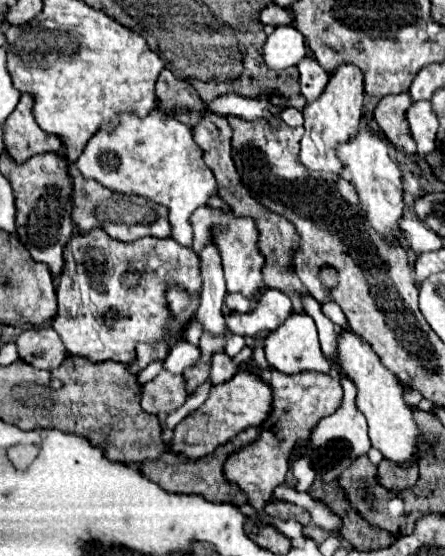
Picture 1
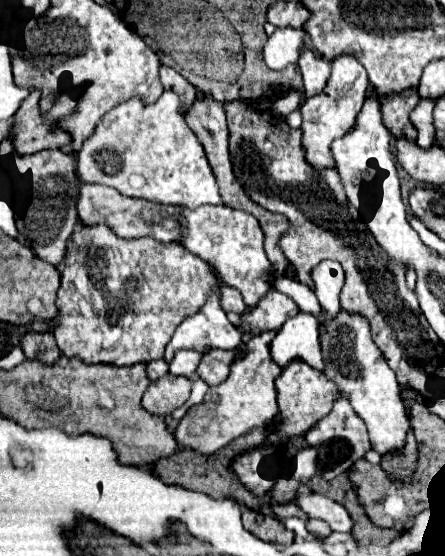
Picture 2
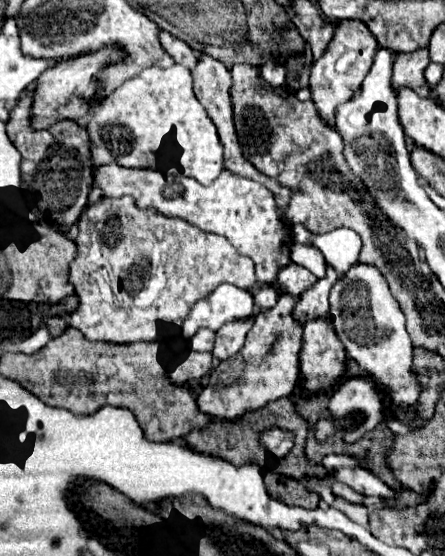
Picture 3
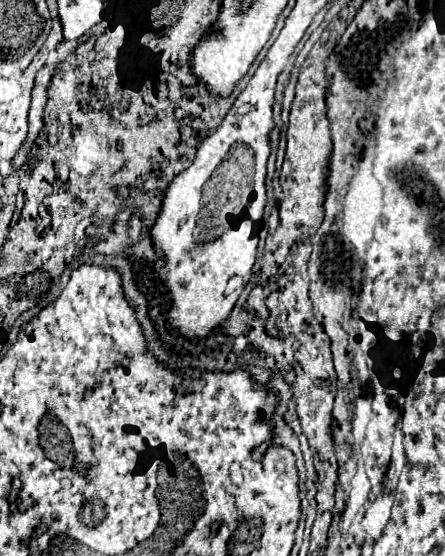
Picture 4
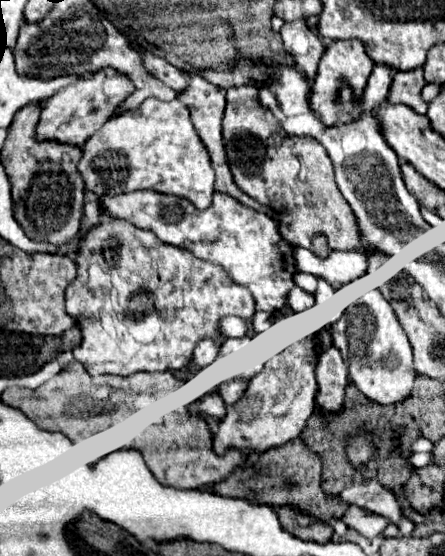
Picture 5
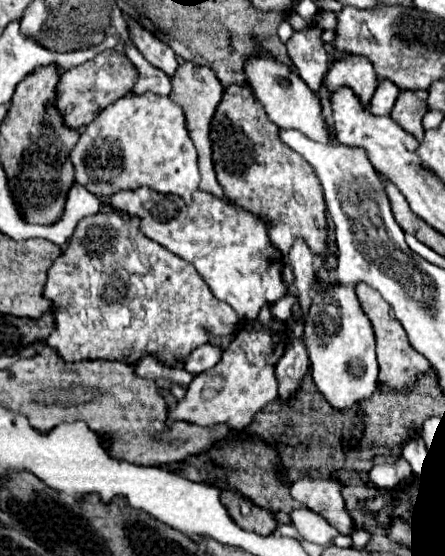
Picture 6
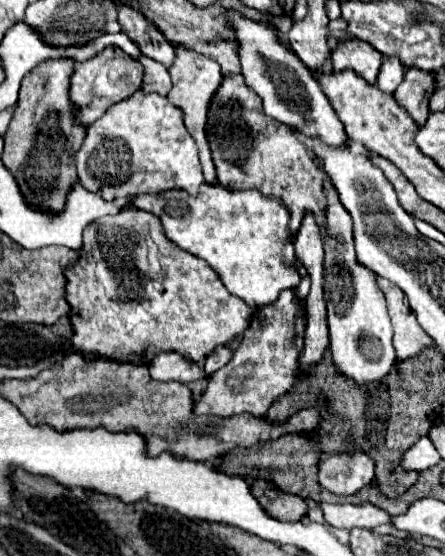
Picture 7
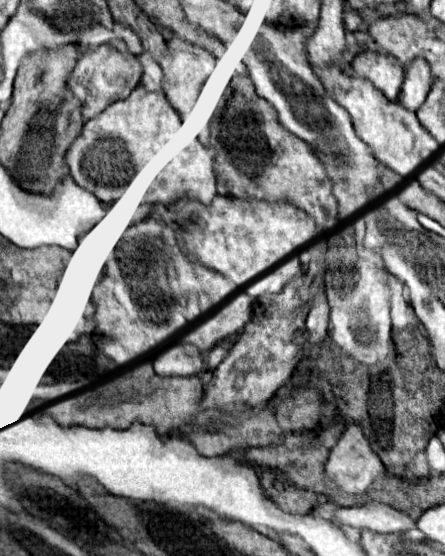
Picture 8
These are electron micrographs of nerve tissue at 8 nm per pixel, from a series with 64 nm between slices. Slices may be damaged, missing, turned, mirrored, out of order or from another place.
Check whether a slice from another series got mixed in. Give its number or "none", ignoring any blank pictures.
4

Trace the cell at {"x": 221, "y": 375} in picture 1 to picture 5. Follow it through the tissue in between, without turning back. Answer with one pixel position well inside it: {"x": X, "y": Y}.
{"x": 230, "y": 392}

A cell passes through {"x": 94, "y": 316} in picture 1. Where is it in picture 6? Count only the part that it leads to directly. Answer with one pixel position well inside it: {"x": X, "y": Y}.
{"x": 170, "y": 312}

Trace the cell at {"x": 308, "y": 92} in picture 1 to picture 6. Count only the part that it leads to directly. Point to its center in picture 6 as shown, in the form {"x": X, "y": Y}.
{"x": 307, "y": 51}

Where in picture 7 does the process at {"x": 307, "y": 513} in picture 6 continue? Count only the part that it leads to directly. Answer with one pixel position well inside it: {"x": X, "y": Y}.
{"x": 341, "y": 516}

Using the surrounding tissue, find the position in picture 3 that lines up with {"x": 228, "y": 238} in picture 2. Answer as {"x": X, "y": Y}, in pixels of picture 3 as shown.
{"x": 240, "y": 210}

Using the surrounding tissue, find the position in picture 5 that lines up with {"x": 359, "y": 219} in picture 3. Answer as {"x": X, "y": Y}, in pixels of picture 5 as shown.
{"x": 356, "y": 244}

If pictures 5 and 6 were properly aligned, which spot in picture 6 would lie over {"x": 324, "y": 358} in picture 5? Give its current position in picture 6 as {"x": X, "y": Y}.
{"x": 284, "y": 357}

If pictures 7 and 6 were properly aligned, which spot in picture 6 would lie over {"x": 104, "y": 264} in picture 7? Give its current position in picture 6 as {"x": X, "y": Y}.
{"x": 93, "y": 261}

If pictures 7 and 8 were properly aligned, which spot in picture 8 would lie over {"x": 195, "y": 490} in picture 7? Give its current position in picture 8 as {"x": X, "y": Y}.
{"x": 199, "y": 488}

